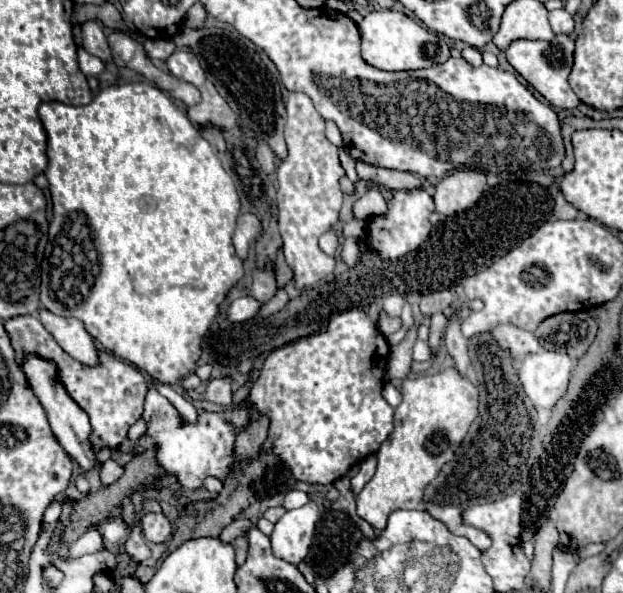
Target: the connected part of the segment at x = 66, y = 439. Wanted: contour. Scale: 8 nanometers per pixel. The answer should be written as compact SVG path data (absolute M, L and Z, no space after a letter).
M29 355L29 359L25 359L25 363L23 363L23 373L29 381L29 387L33 389L33 393L45 407L51 431L57 437L59 445L65 449L65 453L71 459L75 459L79 463L79 467L85 473L89 473L97 461L97 451L93 451L93 447L89 447L89 435L93 433L93 427L89 427L89 415L85 415L85 411L81 411L81 407L77 407L77 403L73 403L71 395L65 391L65 385L61 383L61 379L57 379L57 363L53 363L51 359L37 359L37 355Z

